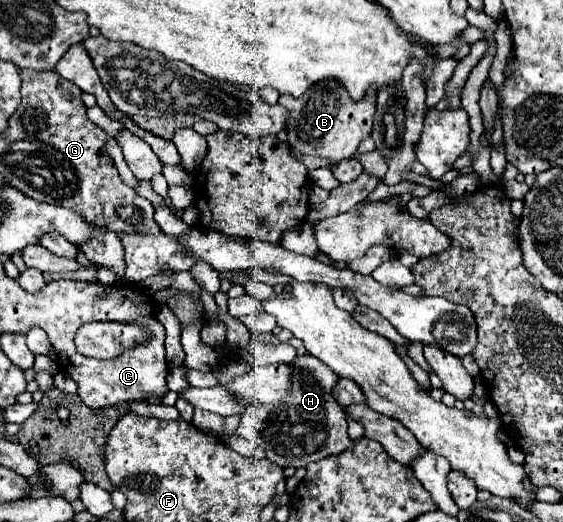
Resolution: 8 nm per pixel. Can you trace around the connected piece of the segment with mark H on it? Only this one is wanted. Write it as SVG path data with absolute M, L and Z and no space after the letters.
M308 353L296 355L290 367L292 367L290 393L278 403L248 407L242 413L242 421L236 429L240 437L262 447L266 459L280 465L282 469L288 465L296 469L306 467L312 461L338 455L352 443L346 433L348 423L344 421L344 411L332 397L332 389L334 383L338 381L338 375L326 363Z

